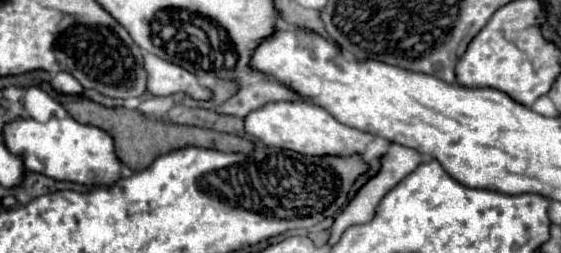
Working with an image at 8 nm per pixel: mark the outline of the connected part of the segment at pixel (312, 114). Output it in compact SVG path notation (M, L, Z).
M273 102L261 110L255 110L245 118L245 130L267 146L293 150L307 156L361 156L373 140L373 134L345 126L325 108L307 102Z

